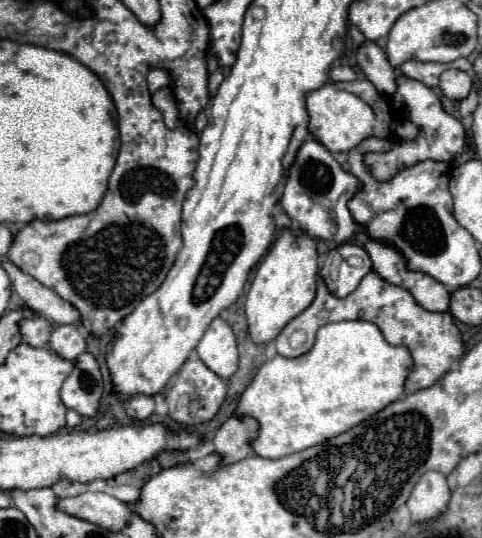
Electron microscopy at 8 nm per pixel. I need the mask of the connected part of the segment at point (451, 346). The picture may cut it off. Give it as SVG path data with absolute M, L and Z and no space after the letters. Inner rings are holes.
M369 271L361 279L359 287L345 299L333 297L327 291L325 283L319 281L317 283L317 295L315 295L313 303L301 315L297 315L293 321L289 321L285 325L285 329L277 335L277 339L275 339L277 353L283 355L283 357L299 357L299 355L307 353L313 347L315 333L321 325L327 325L327 323L333 323L333 321L345 321L345 319L367 319L367 321L379 325L379 329L383 331L385 339L391 345L409 347L409 351L413 355L413 361L415 361L415 369L407 377L407 383L405 383L407 391L417 391L417 389L431 387L463 355L461 333L455 327L449 313L433 313L433 311L423 309L407 289L397 287L393 283L387 283L375 271ZM295 331L305 333L305 343L301 347L293 347L291 341L289 341Z

